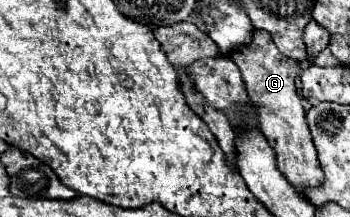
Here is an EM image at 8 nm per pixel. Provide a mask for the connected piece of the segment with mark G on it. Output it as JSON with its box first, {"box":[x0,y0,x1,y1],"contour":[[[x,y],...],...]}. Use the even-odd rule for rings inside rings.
{"box":[235,29,323,197],"contour":[[[255,29],[255,41],[251,41],[251,49],[247,49],[247,53],[239,53],[239,57],[235,57],[235,65],[241,69],[249,99],[259,105],[259,129],[277,153],[279,171],[287,181],[291,181],[291,187],[295,187],[297,193],[305,197],[309,189],[323,185],[323,171],[317,161],[317,151],[311,141],[305,111],[295,87],[295,77],[301,73],[299,61],[283,57],[271,41],[271,35]]]}

